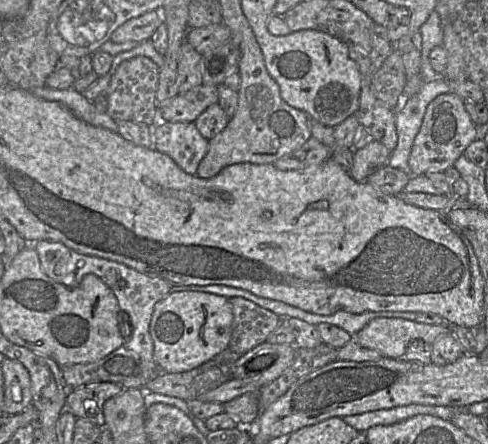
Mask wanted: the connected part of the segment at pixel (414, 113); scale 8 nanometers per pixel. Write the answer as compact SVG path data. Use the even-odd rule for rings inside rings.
M446 79L423 83L420 90L409 98L403 98L395 108L397 144L387 164L403 171L408 170L408 159L415 136L419 132L428 104L440 94L449 92Z

